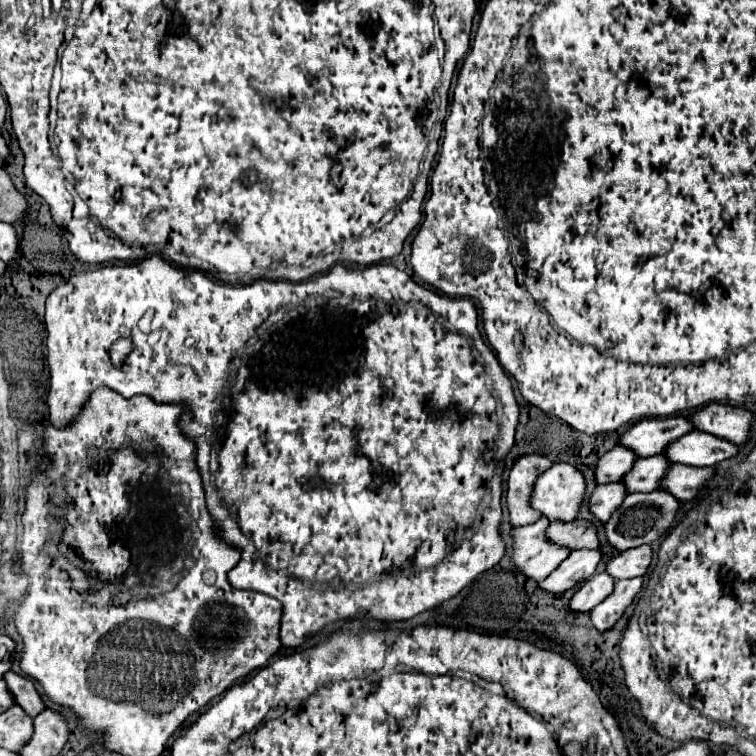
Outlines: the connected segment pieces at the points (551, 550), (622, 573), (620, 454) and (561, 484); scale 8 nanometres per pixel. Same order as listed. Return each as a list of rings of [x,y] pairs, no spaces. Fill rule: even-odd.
[[[539,518],[535,524],[529,524],[529,526],[519,526],[519,528],[513,528],[513,562],[515,566],[519,566],[519,570],[533,578],[533,580],[543,580],[545,576],[549,576],[559,564],[561,560],[565,560],[565,556],[569,556],[569,552],[573,550],[567,550],[567,548],[555,548],[555,544],[549,544],[549,540],[545,540],[545,532],[549,528],[549,520],[545,518]]]
[[[637,546],[631,550],[625,550],[621,554],[617,554],[609,564],[607,564],[607,572],[615,578],[635,578],[635,576],[645,576],[649,564],[653,558],[653,548],[651,546]]]
[[[615,446],[609,450],[597,464],[595,478],[599,484],[609,484],[609,482],[619,482],[629,468],[633,468],[637,456],[625,448],[625,446]]]
[[[553,464],[535,482],[531,506],[549,520],[575,520],[585,498],[585,476],[571,464]]]

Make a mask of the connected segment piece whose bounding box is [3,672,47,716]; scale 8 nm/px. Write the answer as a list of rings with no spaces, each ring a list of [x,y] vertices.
[[[7,672],[5,682],[9,686],[9,690],[15,696],[15,702],[29,714],[29,716],[37,716],[39,712],[43,712],[47,706],[41,698],[41,694],[35,690],[35,684],[29,678],[23,678],[21,674],[15,672]]]

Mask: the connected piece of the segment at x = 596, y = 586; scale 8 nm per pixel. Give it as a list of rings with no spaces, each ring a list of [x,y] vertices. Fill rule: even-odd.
[[[603,572],[603,574],[595,574],[591,580],[587,580],[571,598],[571,610],[575,612],[587,612],[591,608],[595,608],[599,602],[603,602],[615,588],[613,578]]]

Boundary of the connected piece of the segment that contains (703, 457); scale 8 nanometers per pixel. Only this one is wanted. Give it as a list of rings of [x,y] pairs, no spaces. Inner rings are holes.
[[[689,432],[677,442],[669,444],[665,456],[673,464],[715,466],[737,456],[739,450],[739,444],[729,444],[729,440],[721,440],[719,436],[709,436],[707,432]]]

